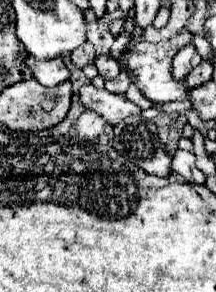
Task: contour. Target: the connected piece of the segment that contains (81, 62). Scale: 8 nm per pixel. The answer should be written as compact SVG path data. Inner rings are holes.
M89 41L83 43L79 49L75 49L75 51L71 53L71 61L73 61L73 65L77 65L77 67L85 67L85 65L93 63L93 61L95 61L93 45L91 45Z

